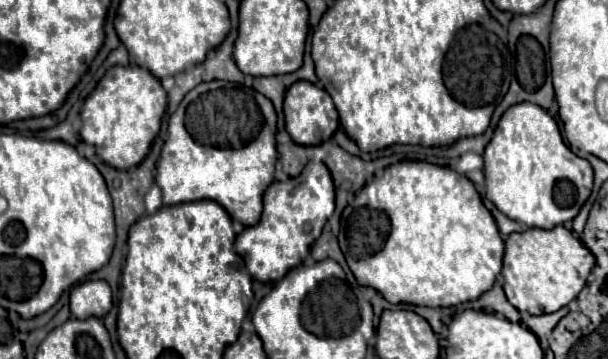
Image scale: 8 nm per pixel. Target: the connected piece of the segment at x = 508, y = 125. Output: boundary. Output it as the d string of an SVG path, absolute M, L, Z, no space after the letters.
M516 103L500 117L492 141L484 149L484 175L488 199L510 219L526 227L554 229L574 219L592 191L592 167L586 159L574 155L562 141L558 123L542 107L534 103Z

